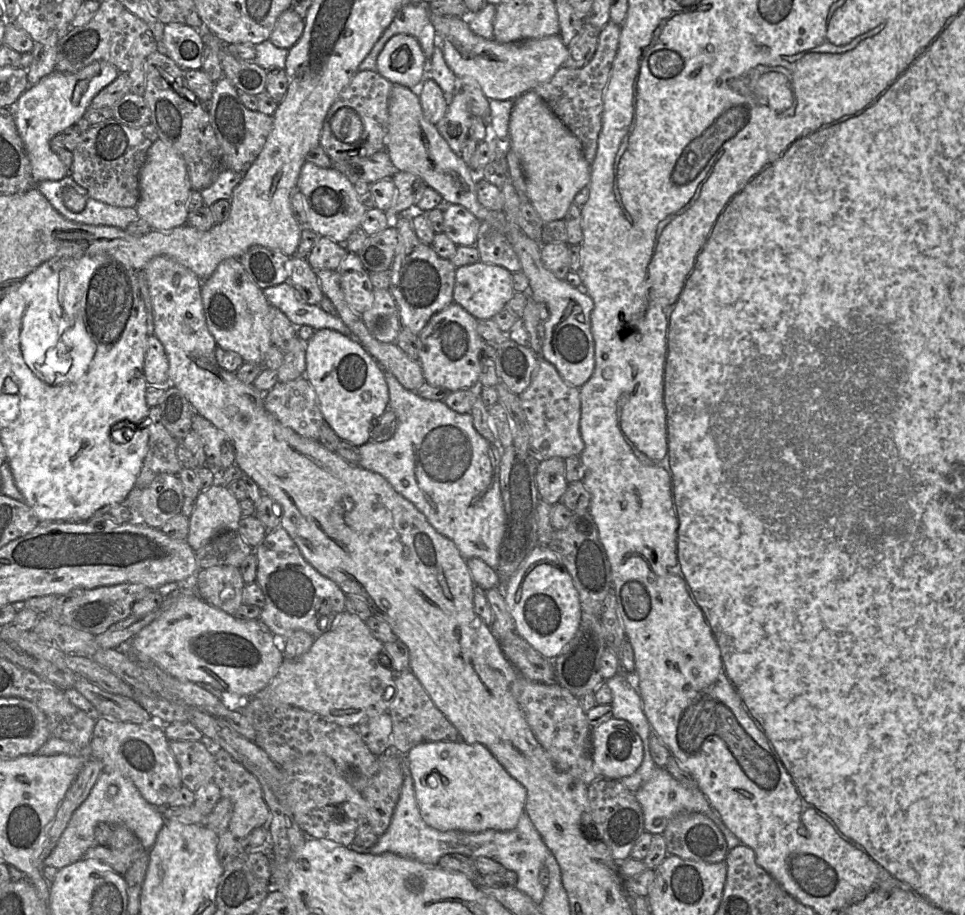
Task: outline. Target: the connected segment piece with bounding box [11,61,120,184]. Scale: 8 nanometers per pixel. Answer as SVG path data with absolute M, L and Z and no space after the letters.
M97 61L76 73L53 71L28 89L11 105L17 131L24 143L32 167L34 181L39 184L45 180L57 181L69 175L69 170L50 147L51 139L63 130L73 126L89 109L93 98L120 72L106 62Z

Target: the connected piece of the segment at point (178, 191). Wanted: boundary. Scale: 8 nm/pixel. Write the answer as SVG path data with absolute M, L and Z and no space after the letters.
M157 139L149 148L139 173L140 198L136 204L137 214L152 230L168 230L187 224L186 203L192 190L186 164L182 156L162 140Z

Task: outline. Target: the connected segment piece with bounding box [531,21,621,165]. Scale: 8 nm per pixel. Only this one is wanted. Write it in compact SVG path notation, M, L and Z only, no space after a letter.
M609 21L601 30L592 59L581 68L562 66L554 76L534 88L564 125L581 141L587 162L593 162L598 138L603 125L604 91L608 83L612 63L617 54L621 26Z

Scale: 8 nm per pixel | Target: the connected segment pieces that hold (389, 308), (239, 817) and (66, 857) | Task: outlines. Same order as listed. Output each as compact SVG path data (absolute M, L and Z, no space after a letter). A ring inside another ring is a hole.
M375 289L373 303L361 317L377 341L395 343L401 323L397 304L389 290Z
M221 747L213 749L215 767L212 781L218 786L221 798L228 798L234 807L228 830L237 839L246 837L253 829L267 827L270 821L270 811L265 803L262 788L254 775Z
M102 772L88 797L73 812L55 847L43 861L44 866L54 867L59 870L81 860L86 851L96 845L94 829L100 822L106 823L111 829L117 825L124 825L138 837L146 850L150 850L166 821L161 815L160 809L148 803L130 779L124 777L119 772ZM110 786L117 787L116 795L108 796L107 790Z

